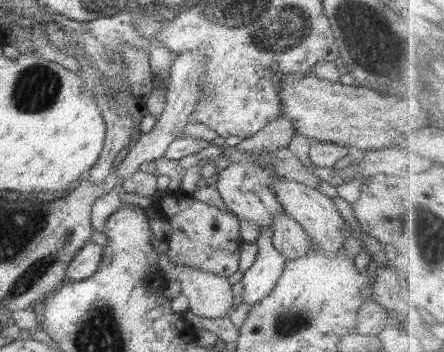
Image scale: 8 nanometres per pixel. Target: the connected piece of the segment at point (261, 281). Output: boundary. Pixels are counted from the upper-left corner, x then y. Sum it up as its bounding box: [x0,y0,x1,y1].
[240,229,286,309]

